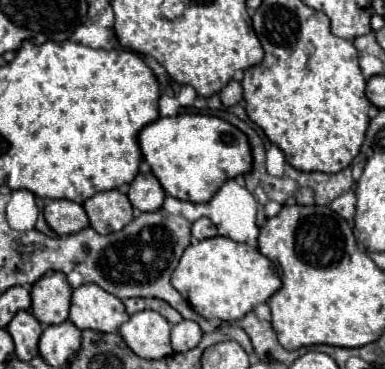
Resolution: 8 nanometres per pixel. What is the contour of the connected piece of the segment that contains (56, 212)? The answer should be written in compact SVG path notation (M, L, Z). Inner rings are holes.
M51 200L43 210L45 222L57 234L75 234L89 226L89 218L81 204L71 200Z

